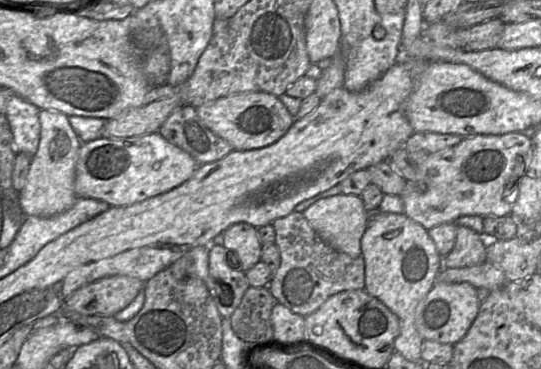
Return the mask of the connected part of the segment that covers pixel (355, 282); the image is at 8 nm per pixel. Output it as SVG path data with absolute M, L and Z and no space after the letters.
M293 211L271 223L275 230L275 245L280 253L280 266L273 274L268 289L279 304L303 317L316 311L330 296L365 287L365 262L361 256L350 257L324 242L301 212Z

